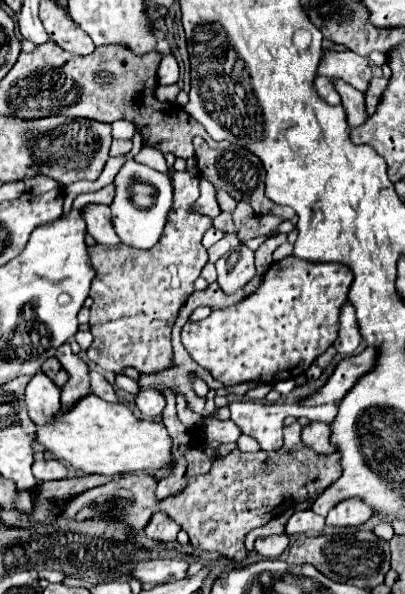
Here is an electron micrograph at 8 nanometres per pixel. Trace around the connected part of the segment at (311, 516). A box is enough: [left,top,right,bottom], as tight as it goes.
[286,510,324,534]

